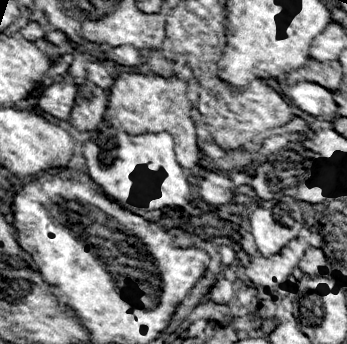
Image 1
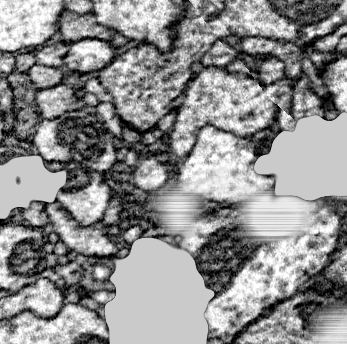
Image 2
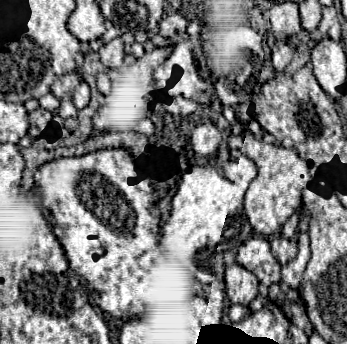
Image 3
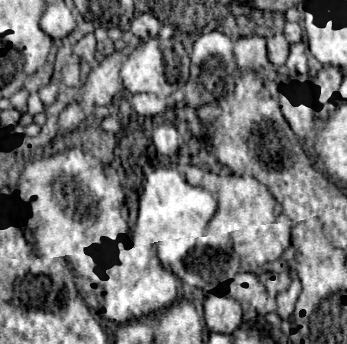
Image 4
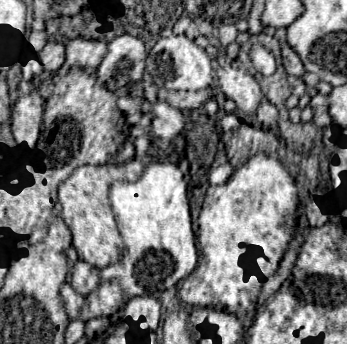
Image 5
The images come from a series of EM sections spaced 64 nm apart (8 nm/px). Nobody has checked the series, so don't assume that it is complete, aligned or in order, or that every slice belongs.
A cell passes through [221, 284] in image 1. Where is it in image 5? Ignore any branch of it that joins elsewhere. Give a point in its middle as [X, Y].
[265, 114]

